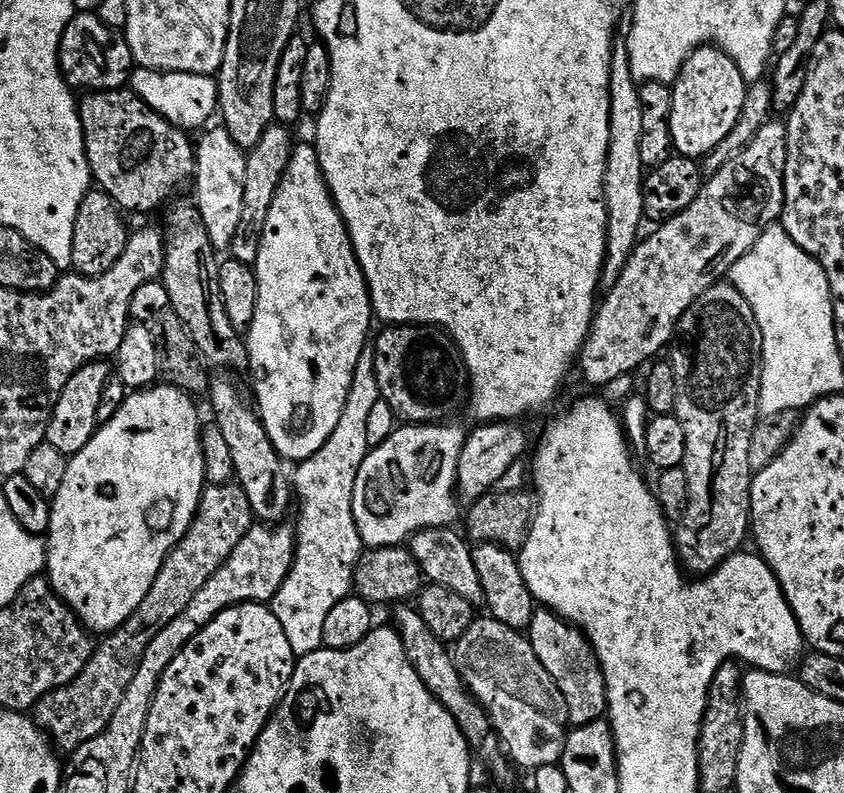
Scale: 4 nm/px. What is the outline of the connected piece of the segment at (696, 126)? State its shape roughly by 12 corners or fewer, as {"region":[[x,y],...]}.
{"region":[[715,46],[696,48],[671,89],[677,153],[709,156],[750,86]]}

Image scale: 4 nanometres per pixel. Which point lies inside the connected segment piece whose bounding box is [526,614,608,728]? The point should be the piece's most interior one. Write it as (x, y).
(569, 657)

